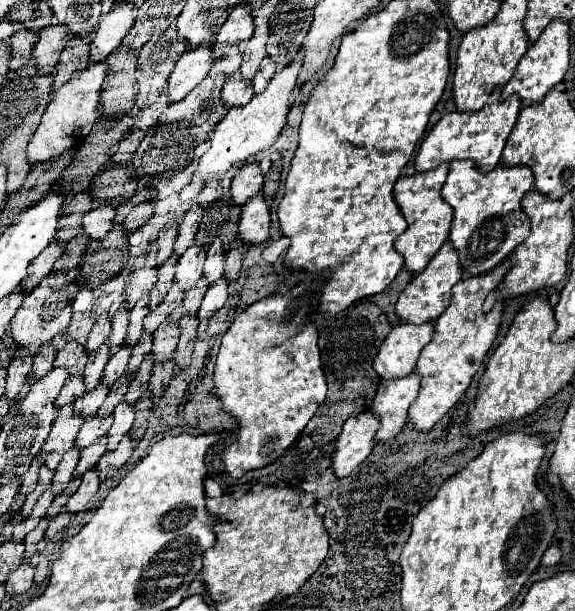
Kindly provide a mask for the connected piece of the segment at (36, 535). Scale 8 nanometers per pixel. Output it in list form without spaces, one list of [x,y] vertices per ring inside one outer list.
[[[43,519],[43,521],[25,537],[25,557],[23,557],[23,561],[31,561],[31,557],[33,557],[35,551],[37,551],[37,543],[43,539],[45,529],[47,529],[47,521]]]

